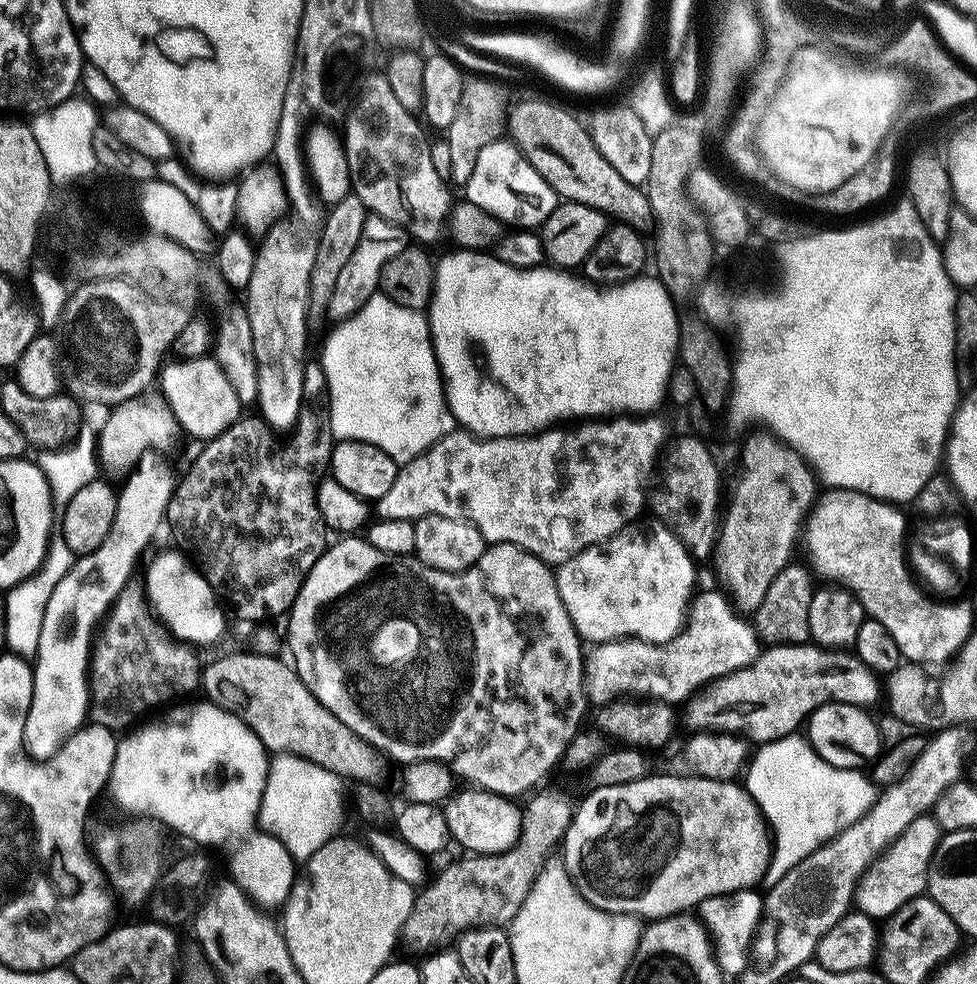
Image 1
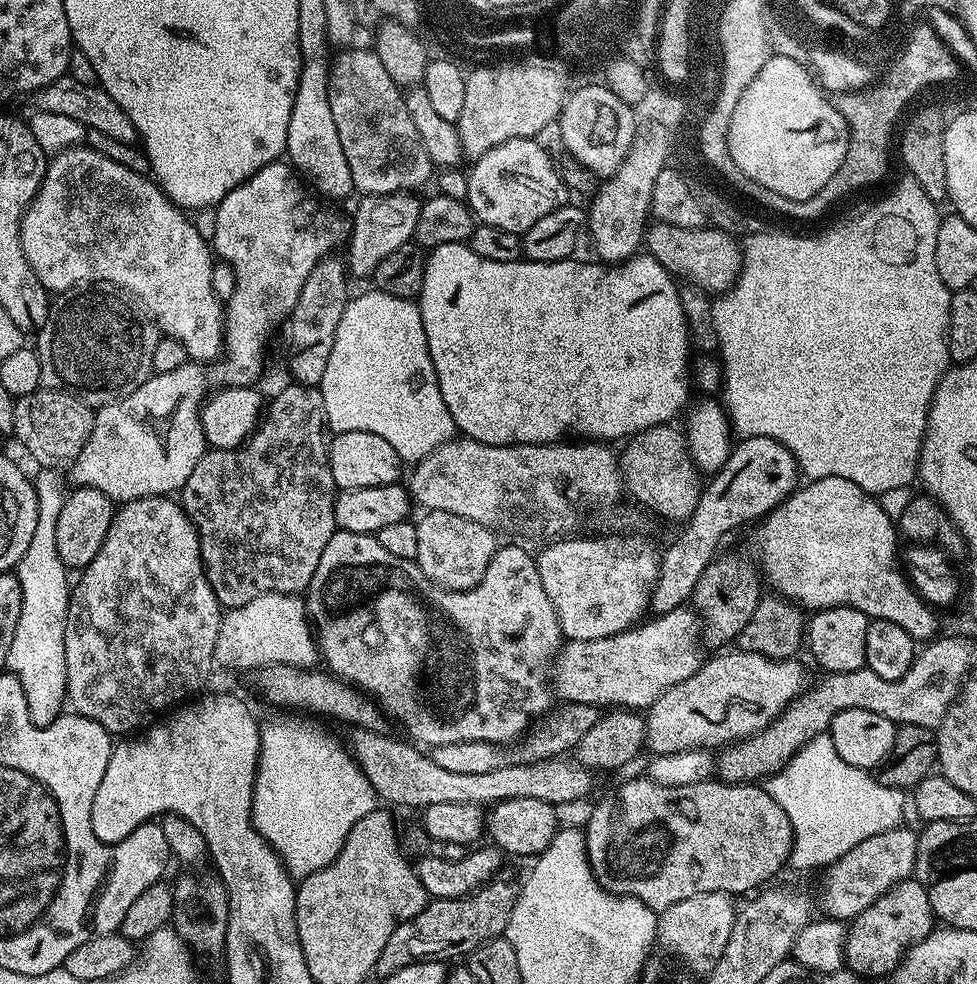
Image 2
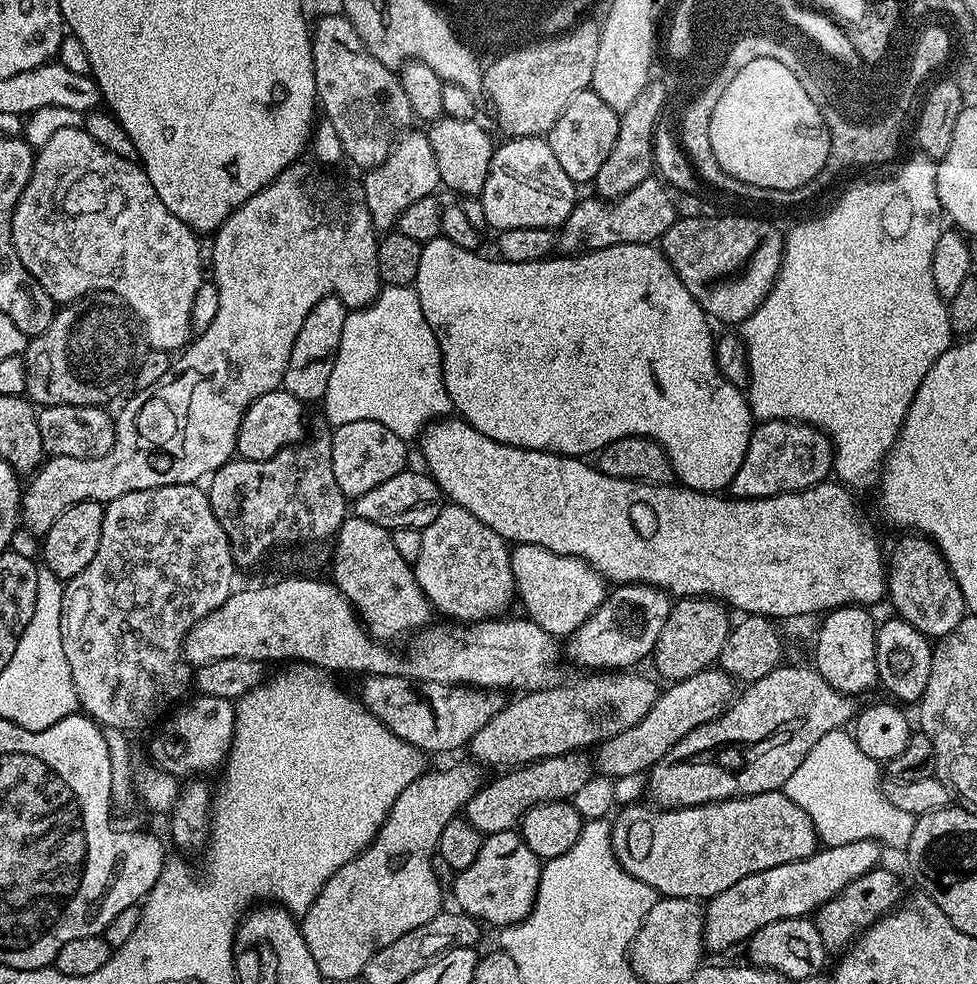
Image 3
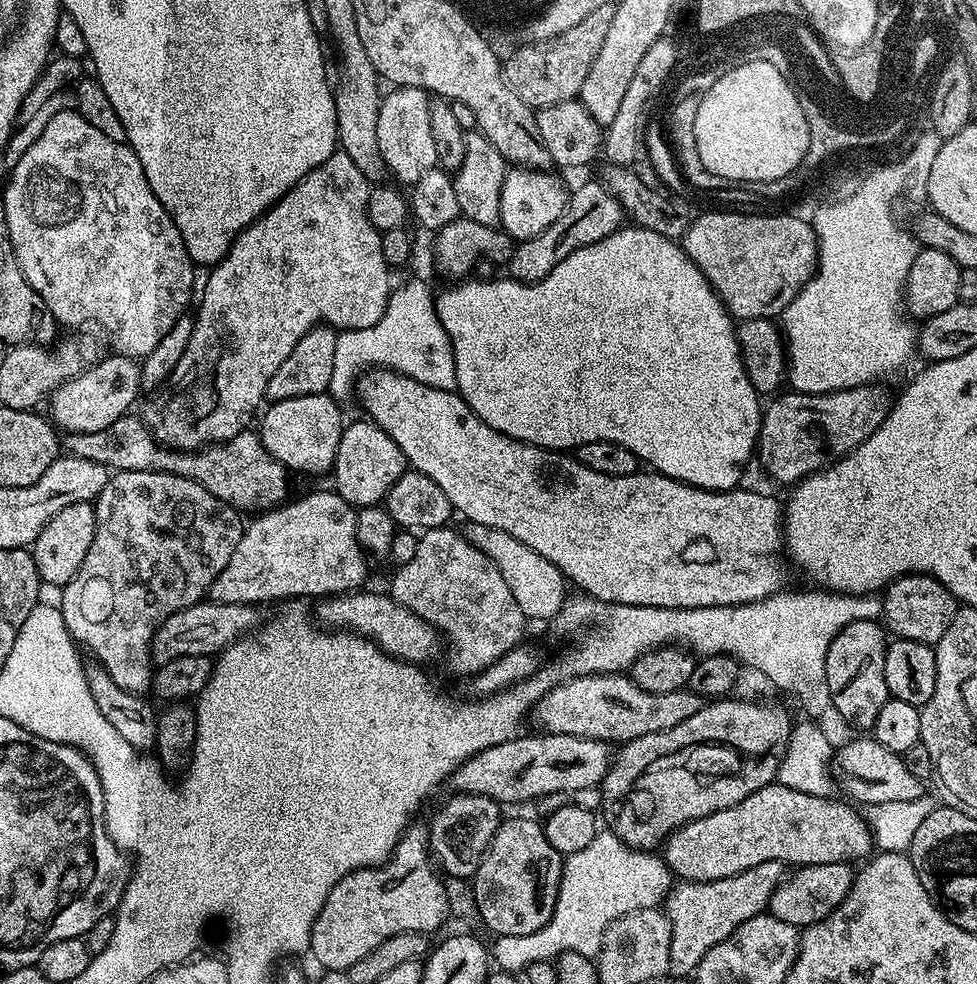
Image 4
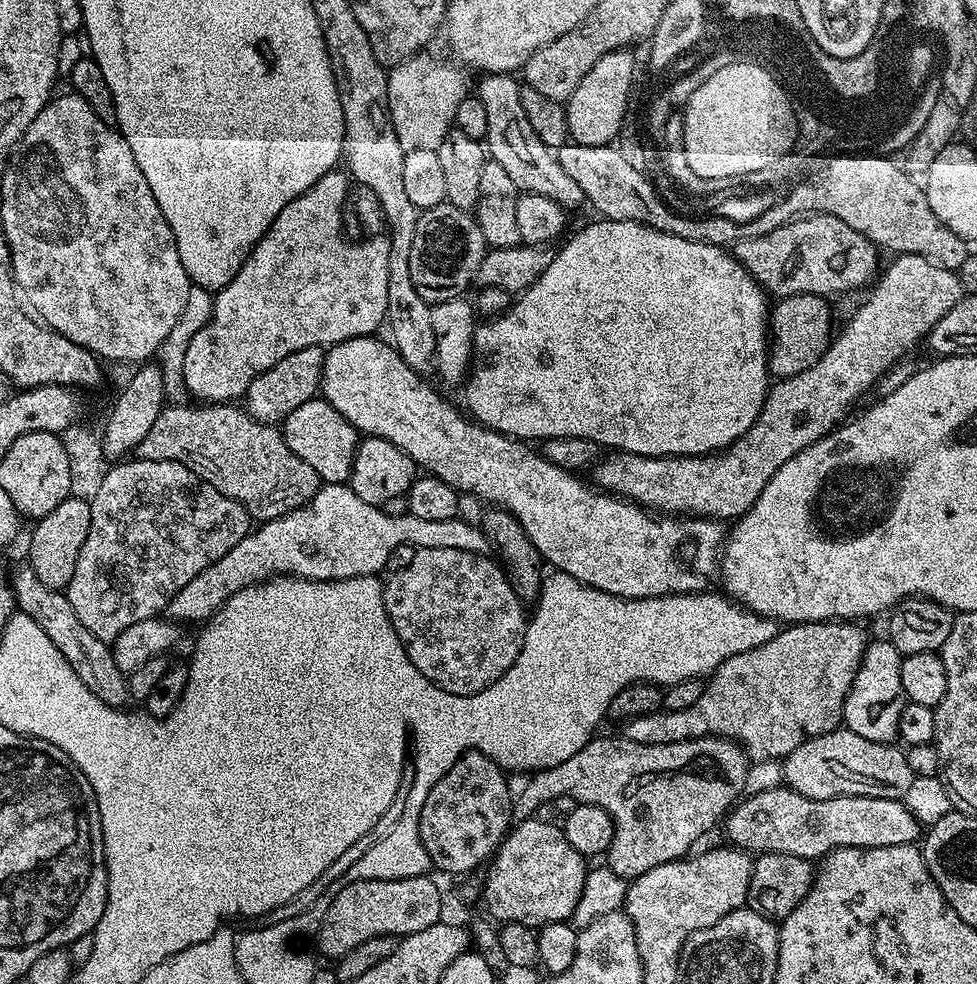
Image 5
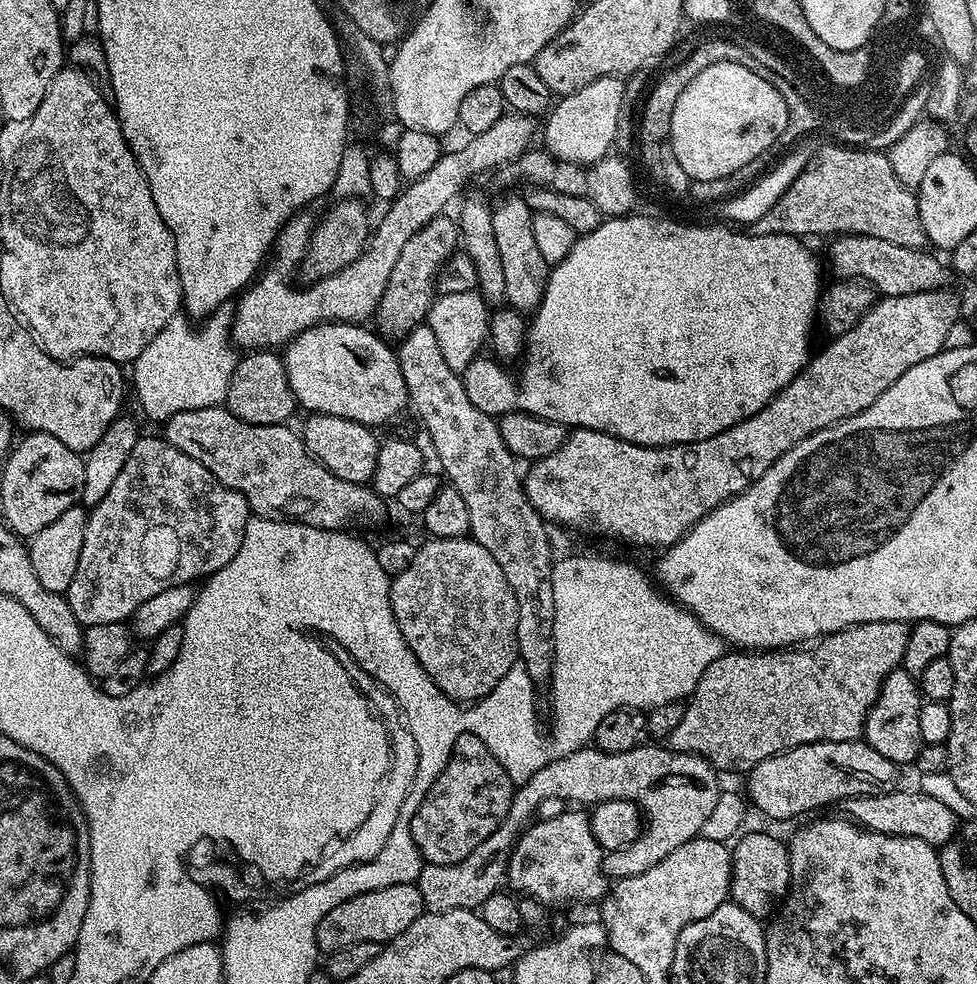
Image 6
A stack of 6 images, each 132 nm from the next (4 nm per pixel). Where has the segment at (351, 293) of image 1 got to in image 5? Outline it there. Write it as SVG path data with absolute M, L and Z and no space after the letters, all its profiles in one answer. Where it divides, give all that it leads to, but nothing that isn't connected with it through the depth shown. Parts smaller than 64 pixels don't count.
M428 54L414 55L395 65L388 72L388 113L405 152L442 146L442 138L446 138L456 119L458 102L469 92L462 69L451 68L444 60L431 60Z

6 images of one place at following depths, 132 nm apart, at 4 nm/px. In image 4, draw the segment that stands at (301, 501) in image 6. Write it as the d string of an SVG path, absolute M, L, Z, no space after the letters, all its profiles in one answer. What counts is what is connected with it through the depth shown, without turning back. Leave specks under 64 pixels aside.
M130 414L123 416L113 425L106 426L106 429L91 434L67 433L64 438L65 449L73 456L114 472L164 472L196 480L208 493L244 512L252 508L270 510L289 499L289 469L270 455L255 431L245 430L226 443L207 445L198 451L183 453L165 448L148 426L134 417Z

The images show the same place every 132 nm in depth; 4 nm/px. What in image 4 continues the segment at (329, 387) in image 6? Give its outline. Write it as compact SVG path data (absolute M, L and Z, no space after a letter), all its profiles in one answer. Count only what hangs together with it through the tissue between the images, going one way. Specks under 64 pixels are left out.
M368 370L357 379L354 389L355 395L360 395L360 404L365 408L367 419L378 425L394 442L398 442L398 450L402 450L405 461L415 471L426 474L430 482L435 482L450 498L453 509L465 517L465 521L494 526L494 530L506 530L518 542L526 542L530 550L538 550L546 562L554 562L563 574L565 581L577 584L579 591L593 600L600 600L604 604L625 604L626 606L654 606L655 608L705 608L706 606L734 606L735 604L749 604L764 600L768 596L775 596L785 591L788 572L784 569L785 557L782 555L782 529L784 514L781 501L772 496L763 496L760 492L707 492L705 488L696 488L692 484L684 484L680 480L671 480L661 472L651 470L637 470L633 476L614 478L606 474L598 474L598 470L590 470L576 461L575 455L565 454L560 450L539 448L521 440L510 438L482 422L474 410L461 398L459 392L438 390L434 386L426 386L400 372L391 370Z

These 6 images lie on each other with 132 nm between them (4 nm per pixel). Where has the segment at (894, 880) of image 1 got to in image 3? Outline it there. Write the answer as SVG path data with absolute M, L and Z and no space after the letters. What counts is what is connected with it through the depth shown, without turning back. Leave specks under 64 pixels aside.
M851 840L842 846L821 847L806 860L795 860L774 866L770 870L762 870L758 874L750 874L742 878L742 882L734 882L730 890L722 890L722 894L711 897L706 904L704 917L704 946L709 953L724 952L735 944L743 945L751 940L754 933L762 930L762 926L770 926L770 922L789 920L795 916L801 918L815 913L830 898L834 898L850 882L862 878L862 874L872 871L881 863L881 845L874 840Z

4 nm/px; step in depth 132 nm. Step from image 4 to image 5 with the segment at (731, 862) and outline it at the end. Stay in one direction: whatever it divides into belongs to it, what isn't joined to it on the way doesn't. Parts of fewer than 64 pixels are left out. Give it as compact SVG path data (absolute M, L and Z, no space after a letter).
M777 786L762 794L745 795L729 811L729 845L752 854L781 852L807 860L823 858L836 848L877 848L916 844L922 826L903 800L869 796L835 796L825 800L806 798L787 786Z

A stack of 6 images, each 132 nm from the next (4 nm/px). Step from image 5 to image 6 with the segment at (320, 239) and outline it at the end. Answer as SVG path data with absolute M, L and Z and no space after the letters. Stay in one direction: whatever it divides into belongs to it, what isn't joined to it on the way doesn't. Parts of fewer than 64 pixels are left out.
M509 111L502 118L498 118L498 122L490 126L490 130L482 130L482 134L465 139L465 144L457 152L445 151L438 158L438 162L434 162L433 168L422 174L422 178L401 187L396 199L385 207L388 209L385 210L380 225L377 228L375 225L368 247L354 263L342 269L337 276L313 280L307 286L300 286L304 288L295 288L288 275L291 272L293 275L308 248L314 216L312 220L311 211L308 210L301 210L291 216L276 235L274 255L271 257L272 268L265 267L252 283L239 293L235 301L231 343L240 350L276 350L287 345L288 341L293 340L302 330L313 328L316 324L367 321L367 316L369 319L380 305L386 282L390 278L390 270L394 270L394 262L398 262L402 246L406 246L406 242L414 238L414 234L418 234L418 230L422 230L426 222L441 215L447 209L444 207L465 191L463 188L467 180L472 180L491 168L499 170L529 151L533 147L532 135L535 132L537 135L538 132L537 125L535 128L532 124L533 117Z

